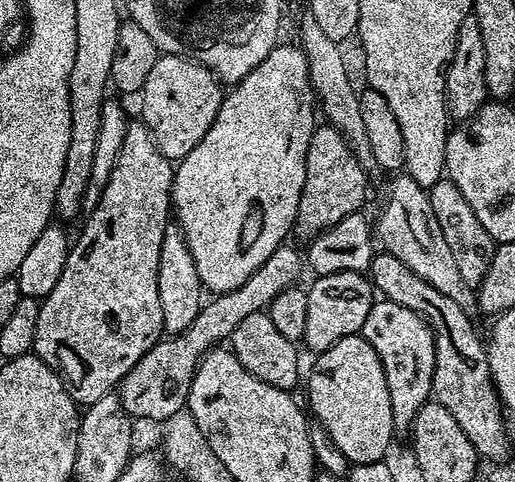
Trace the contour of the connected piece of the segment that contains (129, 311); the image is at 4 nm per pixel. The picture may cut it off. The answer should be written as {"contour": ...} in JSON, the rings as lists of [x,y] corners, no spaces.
{"contour":[[[130,121],[115,168],[94,210],[88,211],[81,235],[70,245],[59,284],[41,302],[33,350],[65,380],[78,407],[95,404],[110,393],[127,371],[163,334],[163,308],[159,308],[159,252],[163,232],[171,218],[174,163],[159,148],[144,121]]]}

